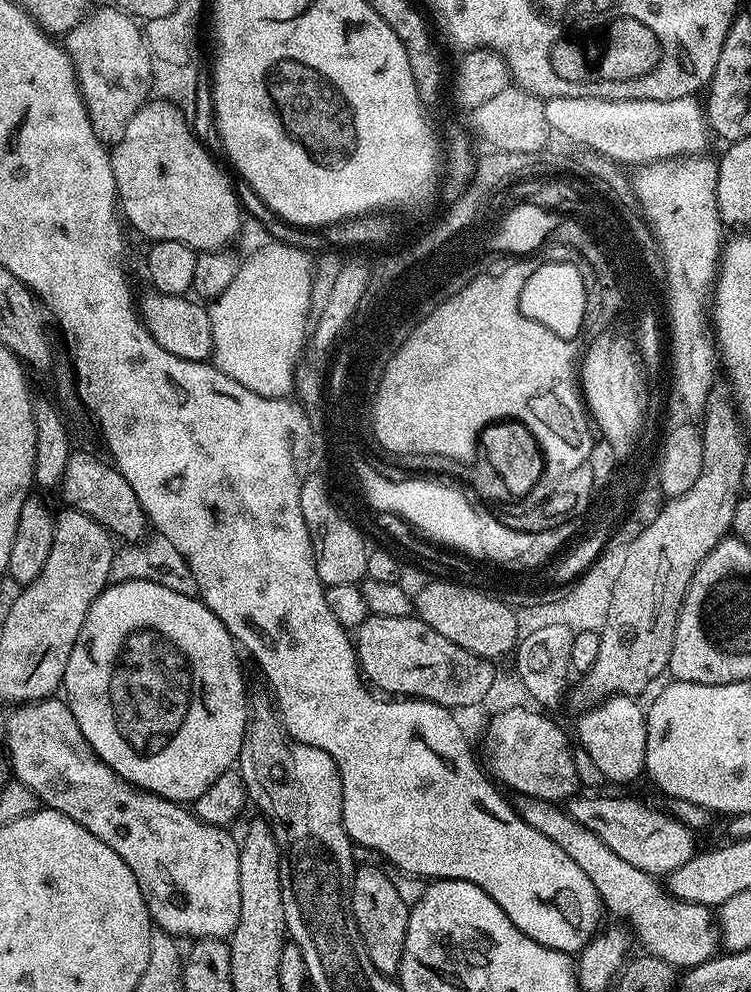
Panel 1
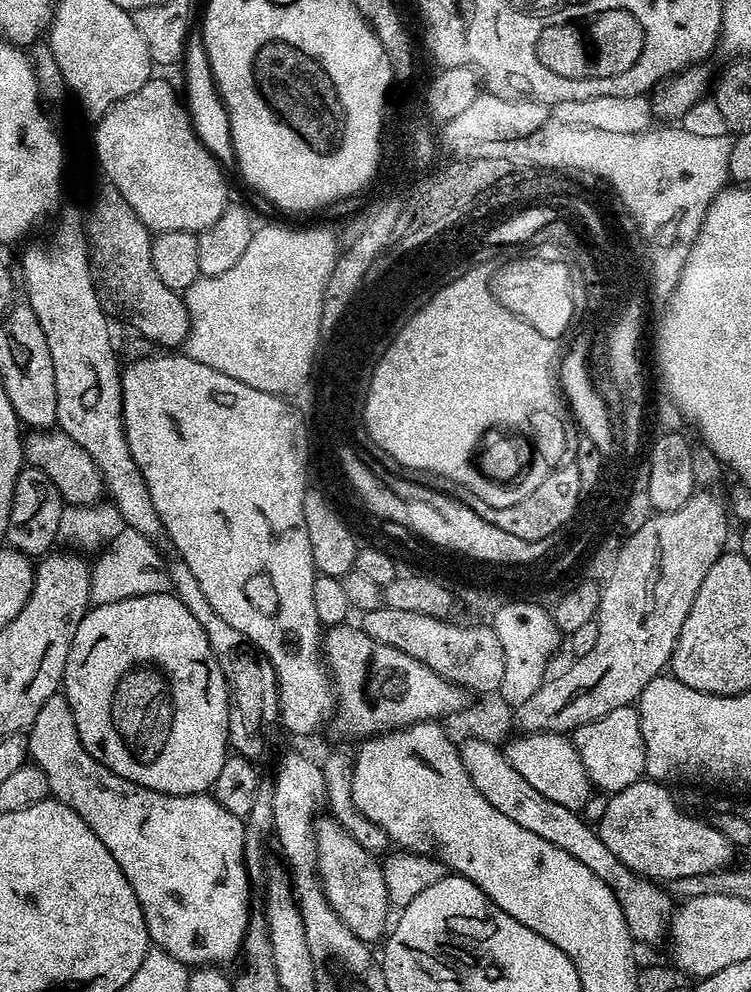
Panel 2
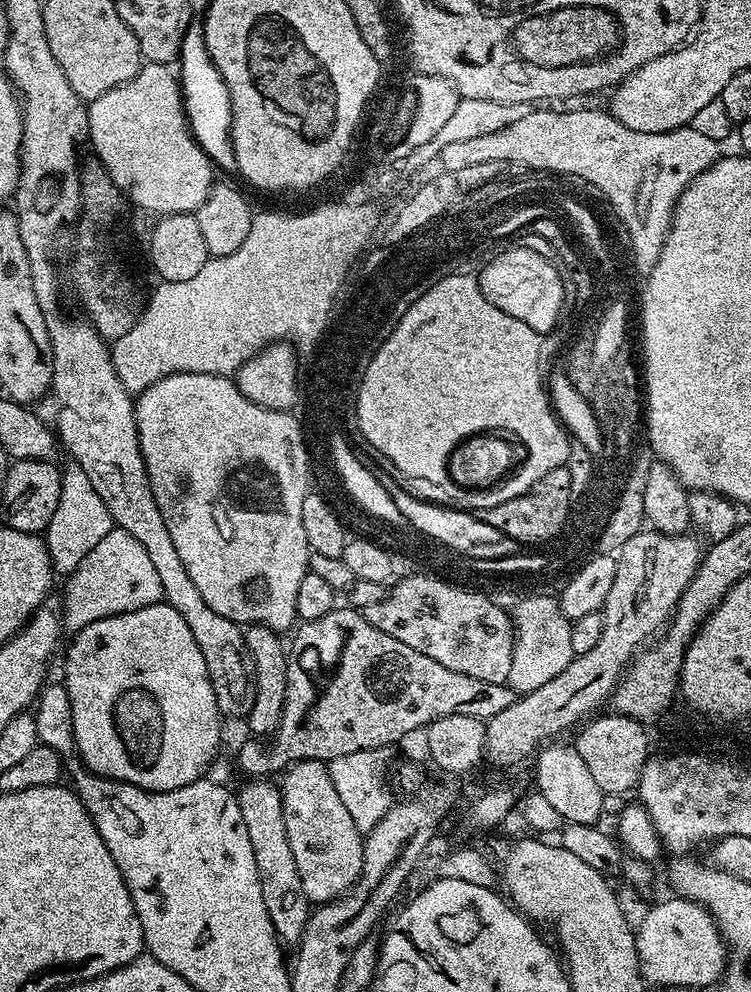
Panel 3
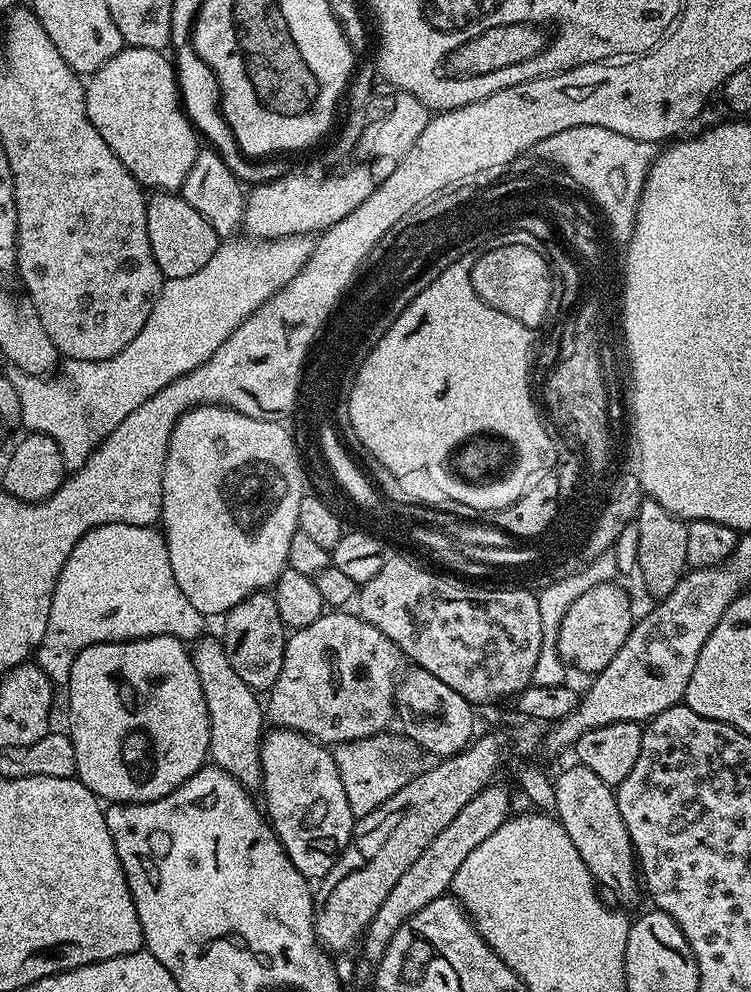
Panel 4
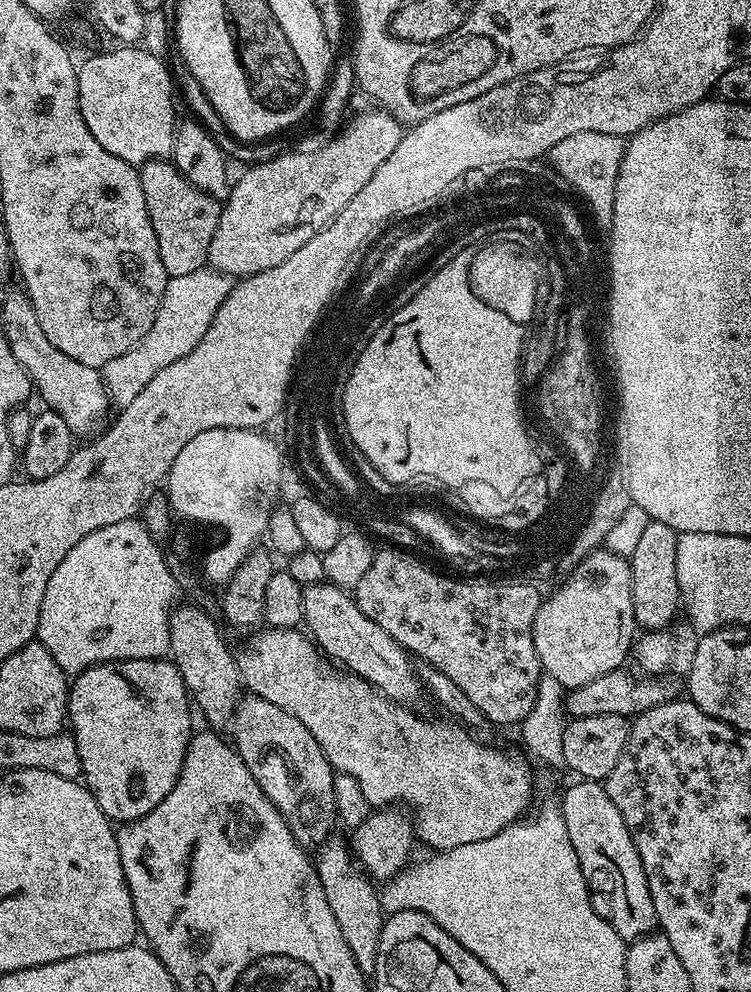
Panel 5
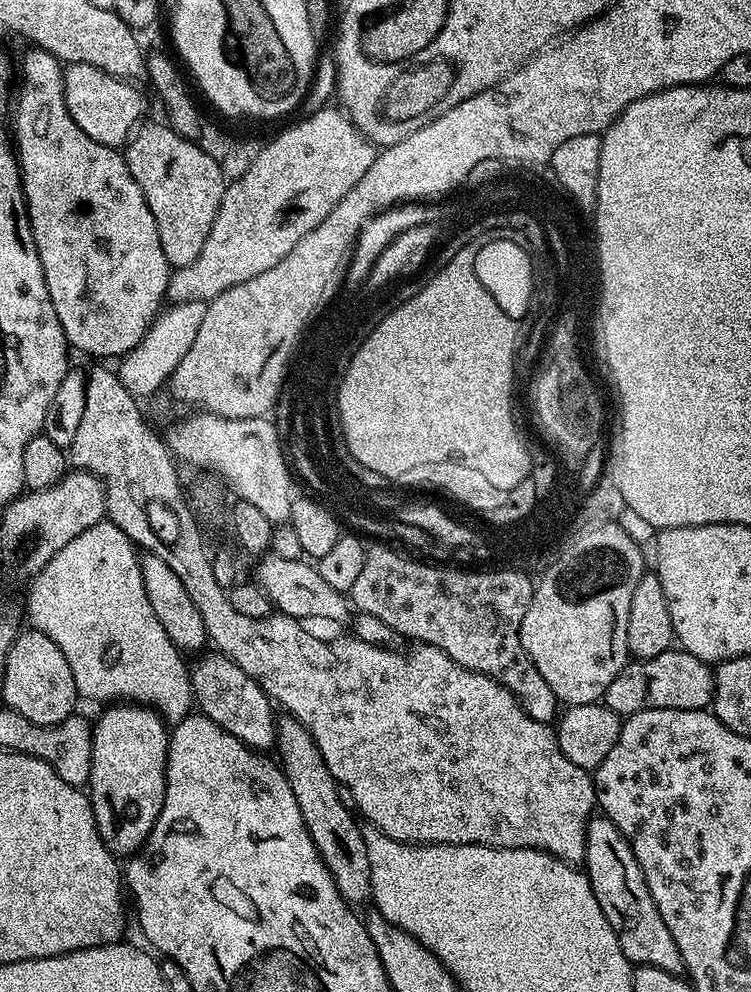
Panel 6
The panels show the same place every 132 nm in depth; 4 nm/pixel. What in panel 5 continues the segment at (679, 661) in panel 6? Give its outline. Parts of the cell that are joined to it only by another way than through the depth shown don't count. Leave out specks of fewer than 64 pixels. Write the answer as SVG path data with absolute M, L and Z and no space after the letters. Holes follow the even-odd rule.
M619 667L610 674L602 674L602 678L594 678L594 682L586 682L586 686L567 689L564 698L565 713L574 720L590 718L594 714L618 714L635 718L646 710L662 706L681 695L681 681L679 684L672 674L637 674L635 671L624 671L623 667Z

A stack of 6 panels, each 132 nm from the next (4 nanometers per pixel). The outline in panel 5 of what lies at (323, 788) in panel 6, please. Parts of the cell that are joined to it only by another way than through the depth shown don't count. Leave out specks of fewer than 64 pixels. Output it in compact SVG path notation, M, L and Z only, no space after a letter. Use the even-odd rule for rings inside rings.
M329 835L315 849L316 873L322 882L326 902L330 910L334 910L334 918L338 918L342 938L346 938L346 946L350 954L354 954L354 962L358 962L361 972L372 974L376 971L378 942L382 938L382 926L386 919L382 896L368 873L354 859L349 841L336 835Z

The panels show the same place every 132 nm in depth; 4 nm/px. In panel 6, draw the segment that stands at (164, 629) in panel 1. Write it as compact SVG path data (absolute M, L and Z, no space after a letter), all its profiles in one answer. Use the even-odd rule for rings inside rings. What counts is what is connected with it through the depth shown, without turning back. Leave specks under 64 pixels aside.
M116 702L92 724L92 765L87 787L92 788L92 813L102 842L117 858L128 858L140 851L148 841L150 830L164 805L164 791L168 785L169 729L155 708L135 702Z

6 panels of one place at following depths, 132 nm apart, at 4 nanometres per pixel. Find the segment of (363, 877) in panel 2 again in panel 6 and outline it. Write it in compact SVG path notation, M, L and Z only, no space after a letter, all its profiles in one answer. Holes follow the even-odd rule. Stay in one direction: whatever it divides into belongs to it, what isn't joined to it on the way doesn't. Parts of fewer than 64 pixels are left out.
M219 654L212 656L201 655L195 665L190 668L192 677L192 694L199 711L208 720L213 720L222 730L234 734L245 746L253 750L268 750L276 743L276 722L277 717L272 716L273 701L232 660L227 660ZM204 656L204 657L203 657Z

